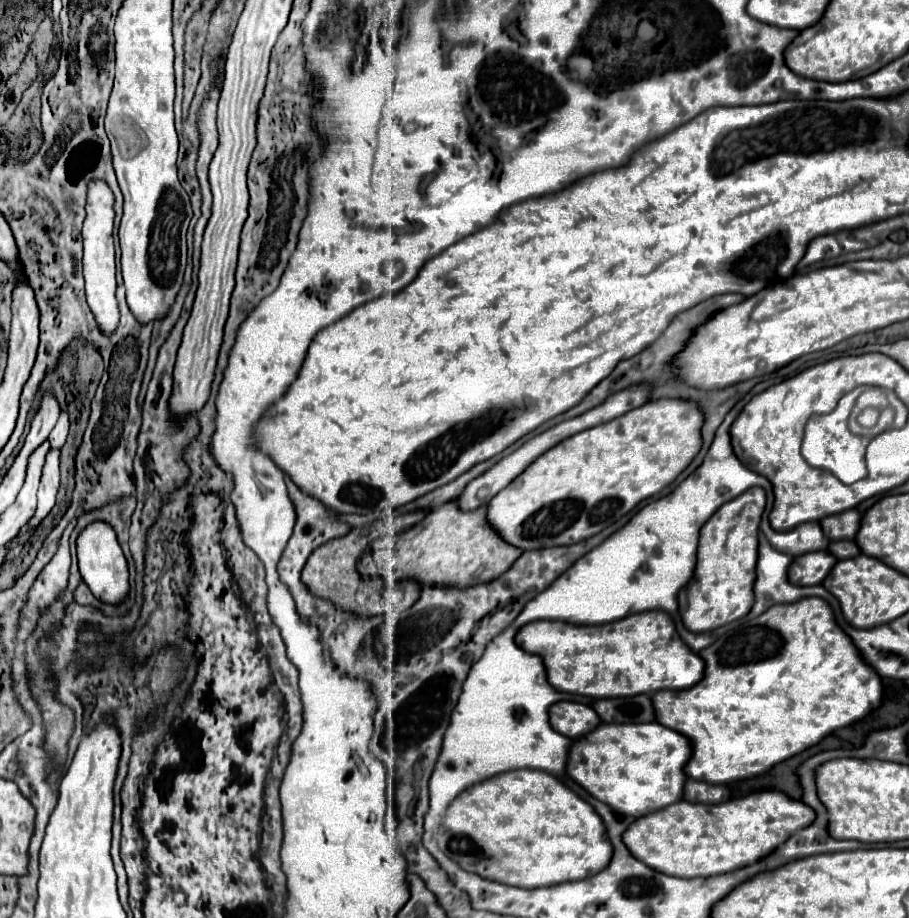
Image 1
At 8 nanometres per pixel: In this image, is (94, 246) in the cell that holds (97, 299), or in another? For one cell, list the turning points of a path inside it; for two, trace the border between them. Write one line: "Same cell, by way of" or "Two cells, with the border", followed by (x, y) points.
Same cell, by way of (95, 273)

